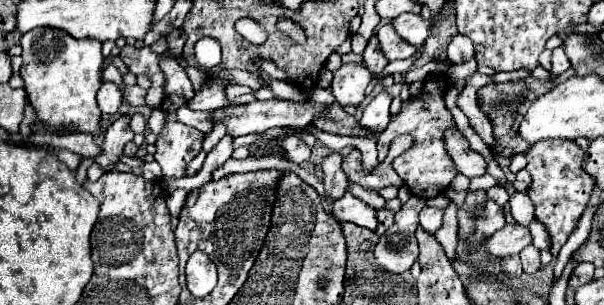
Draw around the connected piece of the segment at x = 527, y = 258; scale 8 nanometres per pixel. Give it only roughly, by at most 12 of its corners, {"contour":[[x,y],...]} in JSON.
{"contour":[[530,244],[520,252],[522,268],[534,274],[540,268],[540,252]]}

